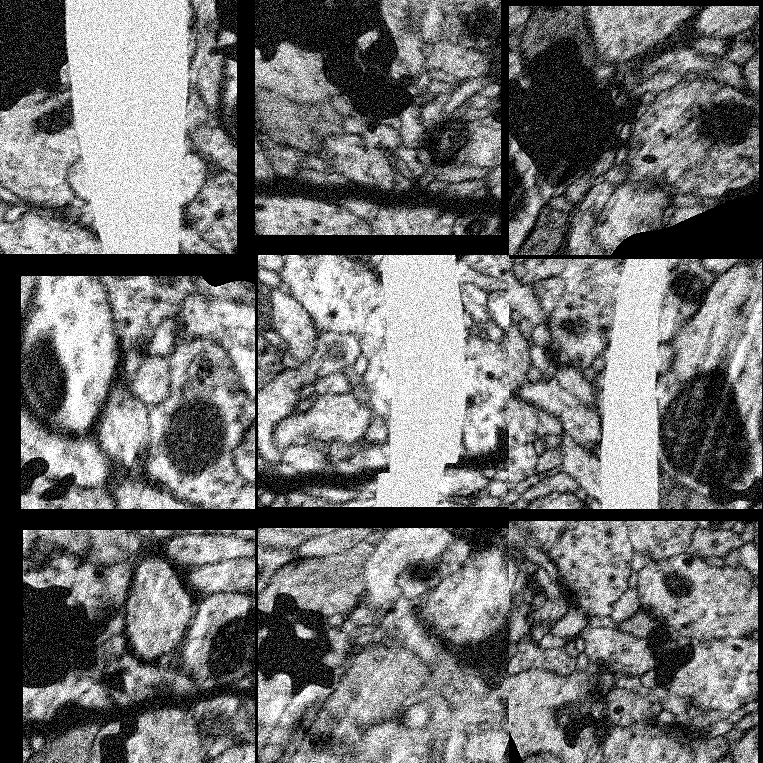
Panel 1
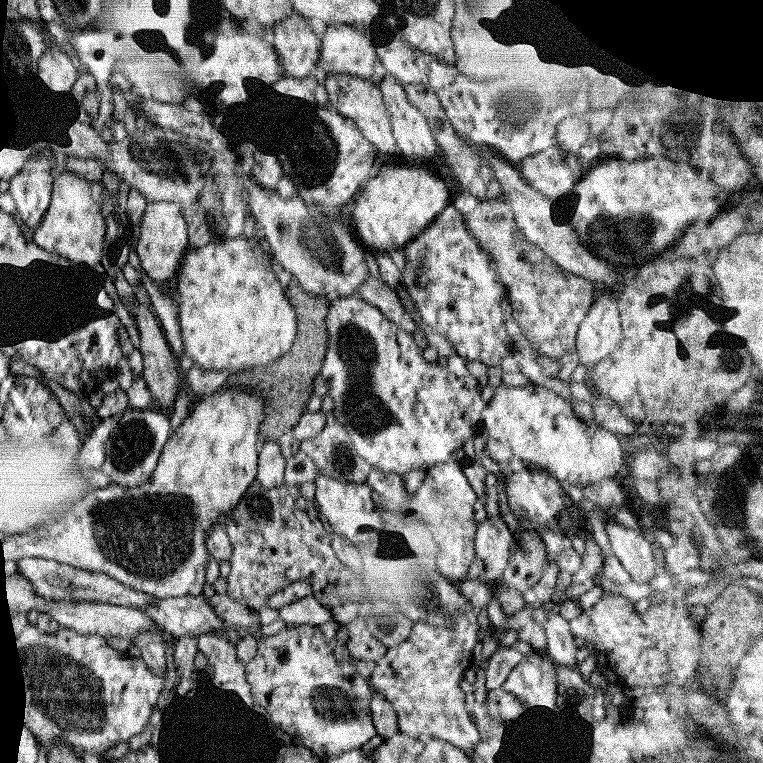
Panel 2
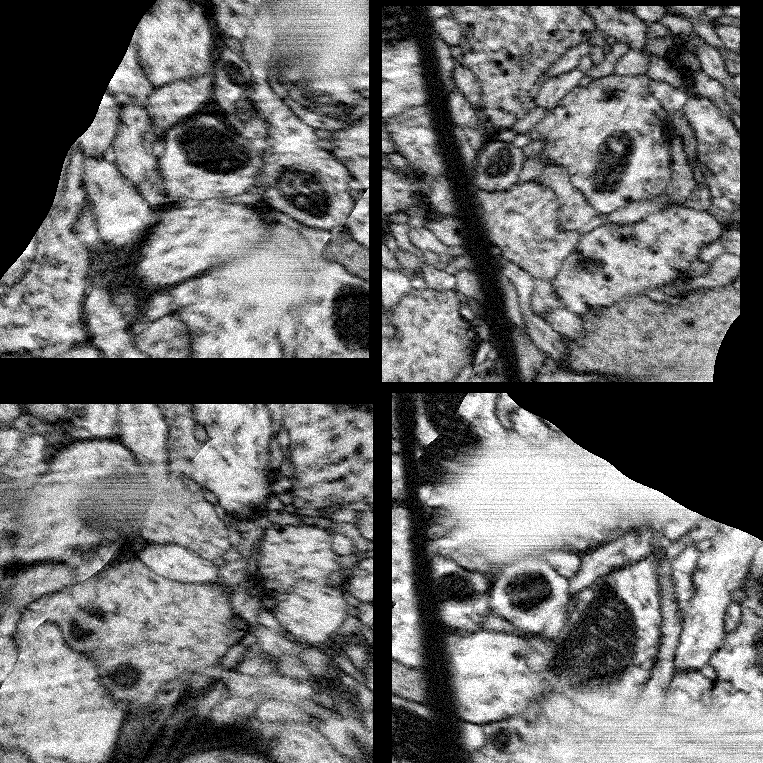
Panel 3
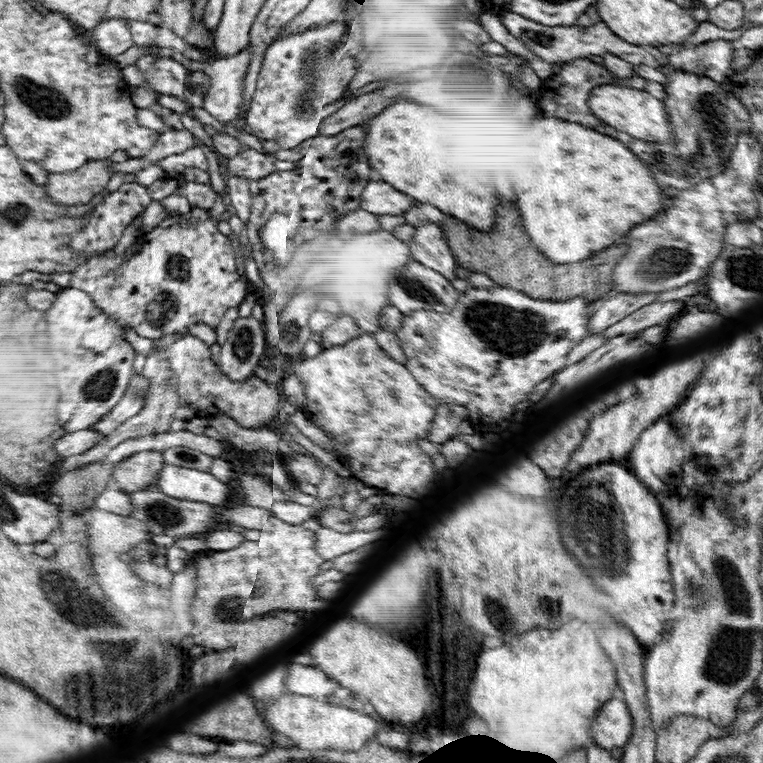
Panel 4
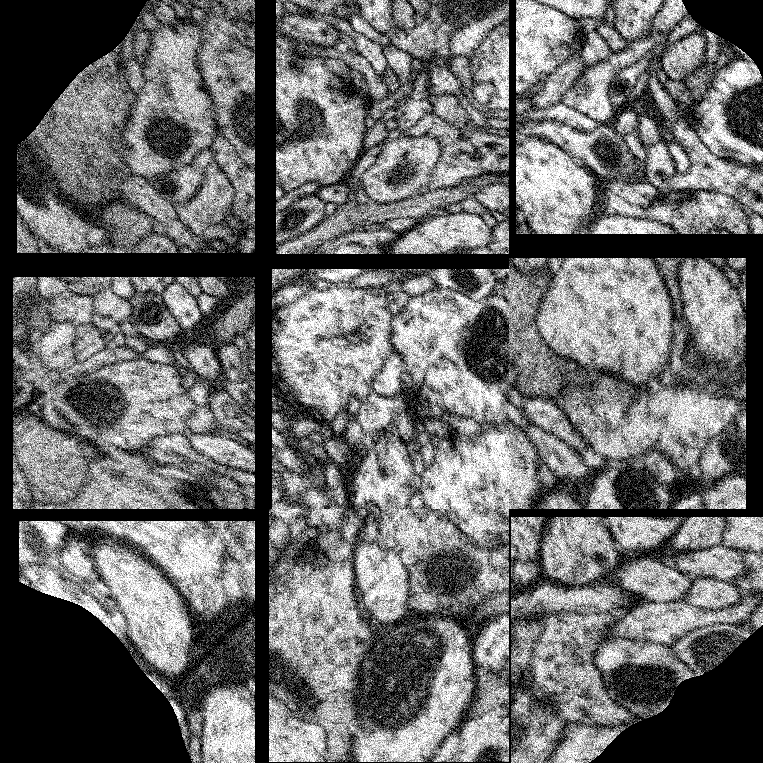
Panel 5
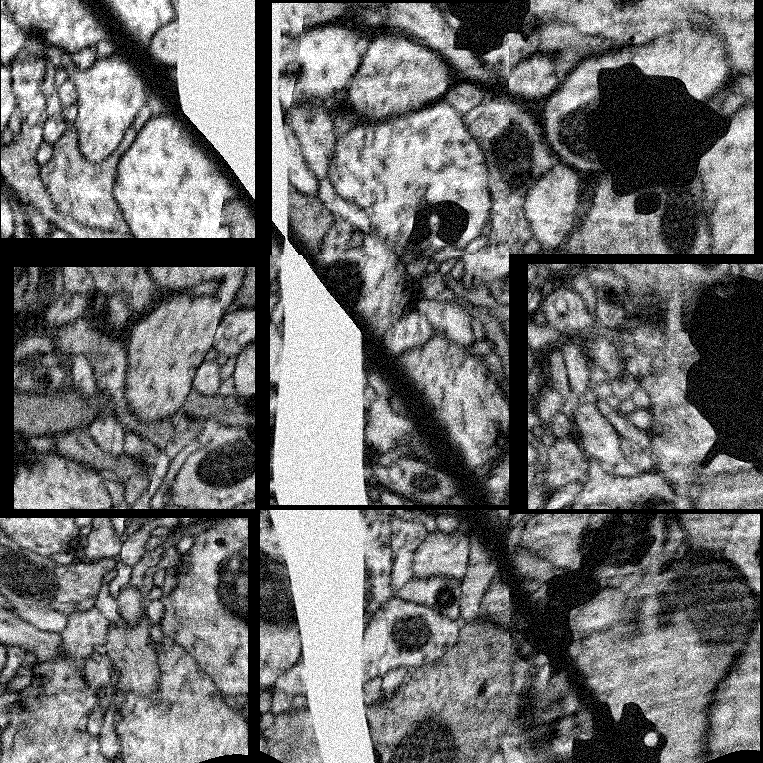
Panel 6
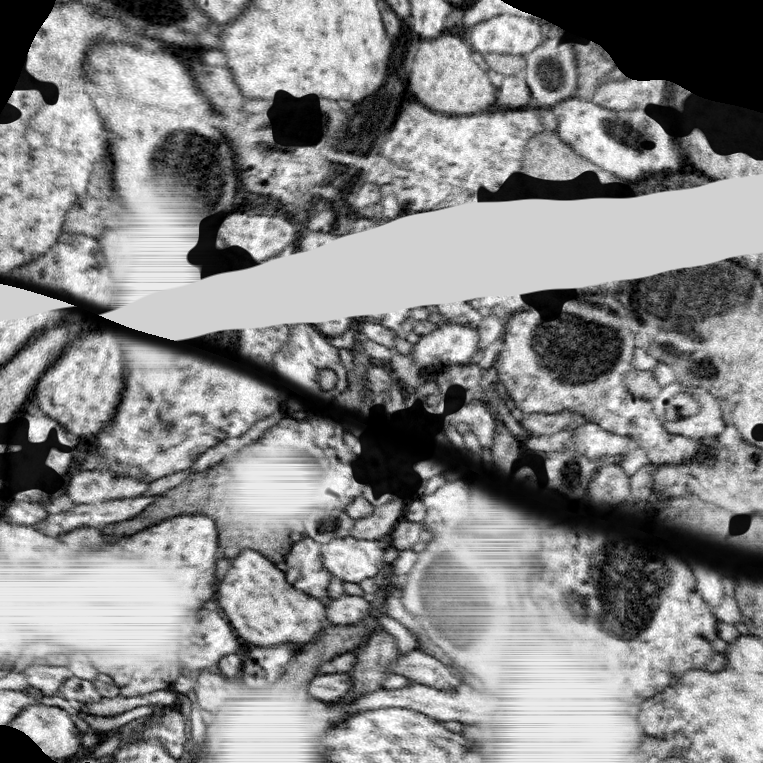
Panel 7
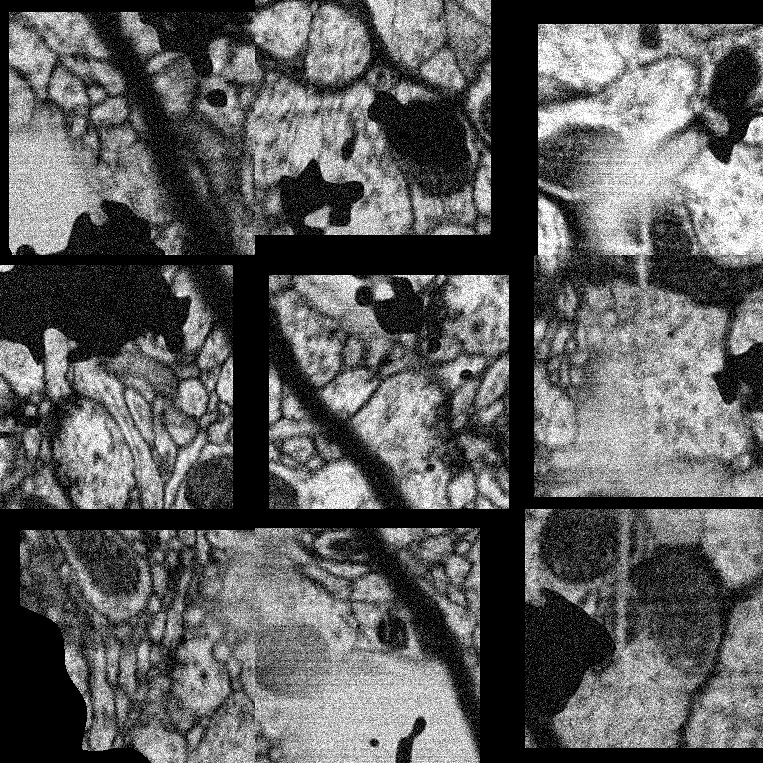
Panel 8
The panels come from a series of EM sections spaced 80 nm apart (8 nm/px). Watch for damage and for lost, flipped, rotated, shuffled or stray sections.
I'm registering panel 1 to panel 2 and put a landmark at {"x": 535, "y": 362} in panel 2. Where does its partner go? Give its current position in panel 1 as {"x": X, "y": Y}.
{"x": 196, "y": 247}

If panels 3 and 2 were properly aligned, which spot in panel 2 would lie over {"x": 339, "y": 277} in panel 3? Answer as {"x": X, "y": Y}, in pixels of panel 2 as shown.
{"x": 344, "y": 324}

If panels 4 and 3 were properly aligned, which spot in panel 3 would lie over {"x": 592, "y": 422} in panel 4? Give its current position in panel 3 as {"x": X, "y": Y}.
{"x": 163, "y": 436}

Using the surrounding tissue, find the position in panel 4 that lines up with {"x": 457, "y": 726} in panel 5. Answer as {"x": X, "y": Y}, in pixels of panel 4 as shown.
{"x": 668, "y": 548}

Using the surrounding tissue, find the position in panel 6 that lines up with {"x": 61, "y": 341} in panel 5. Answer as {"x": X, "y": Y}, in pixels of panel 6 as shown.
{"x": 590, "y": 614}

